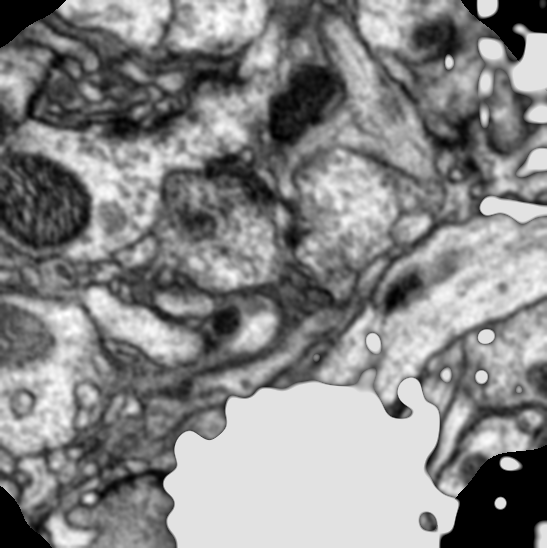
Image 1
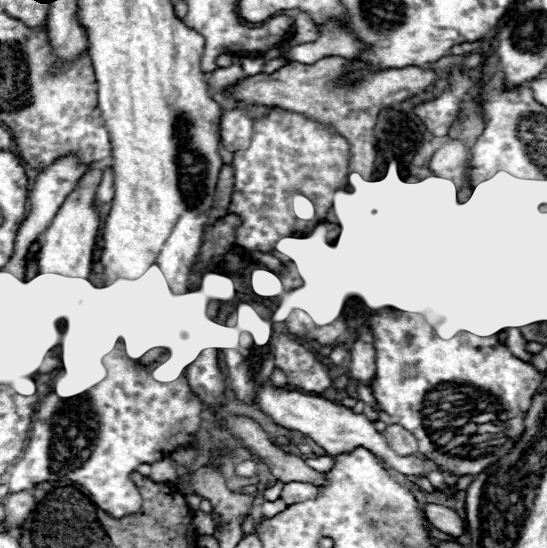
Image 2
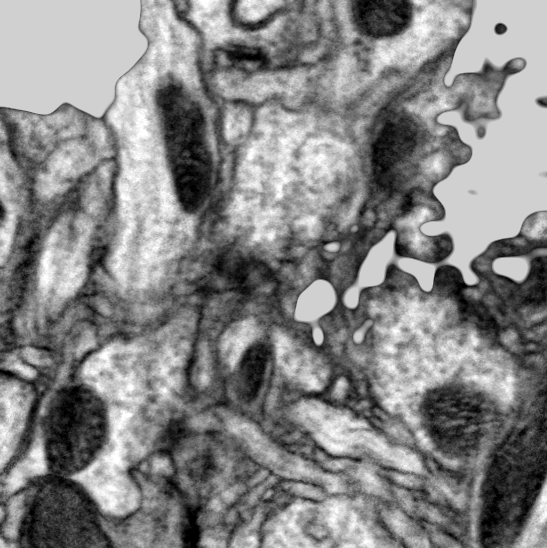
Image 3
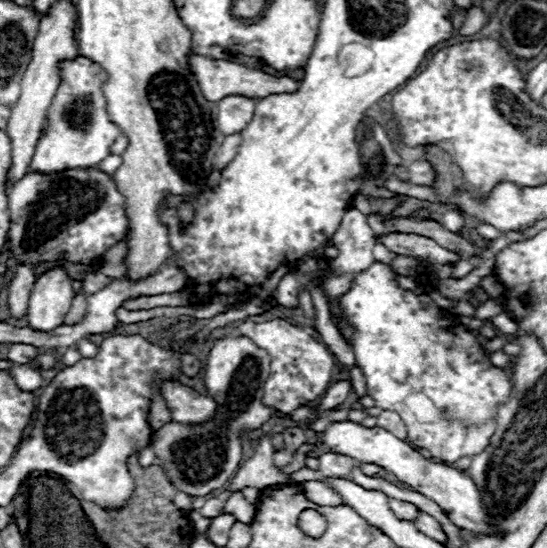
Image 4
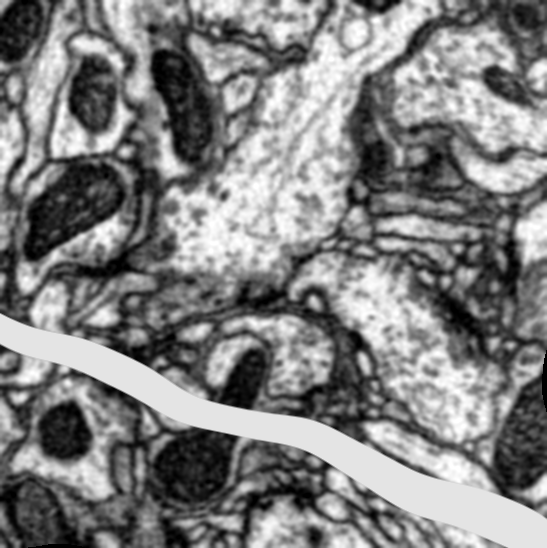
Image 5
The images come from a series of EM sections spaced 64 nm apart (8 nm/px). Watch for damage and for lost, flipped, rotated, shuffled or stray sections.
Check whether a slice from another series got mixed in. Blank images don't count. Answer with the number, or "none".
none

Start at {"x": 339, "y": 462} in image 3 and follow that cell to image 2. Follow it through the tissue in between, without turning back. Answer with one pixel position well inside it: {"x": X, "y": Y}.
{"x": 323, "y": 464}

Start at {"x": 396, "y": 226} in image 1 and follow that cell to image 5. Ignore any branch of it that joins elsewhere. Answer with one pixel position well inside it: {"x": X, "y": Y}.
{"x": 239, "y": 93}

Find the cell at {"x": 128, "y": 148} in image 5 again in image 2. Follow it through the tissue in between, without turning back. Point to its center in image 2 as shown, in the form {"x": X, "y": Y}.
{"x": 106, "y": 193}

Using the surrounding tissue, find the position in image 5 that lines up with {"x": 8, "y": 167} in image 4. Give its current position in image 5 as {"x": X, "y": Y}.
{"x": 23, "y": 162}

